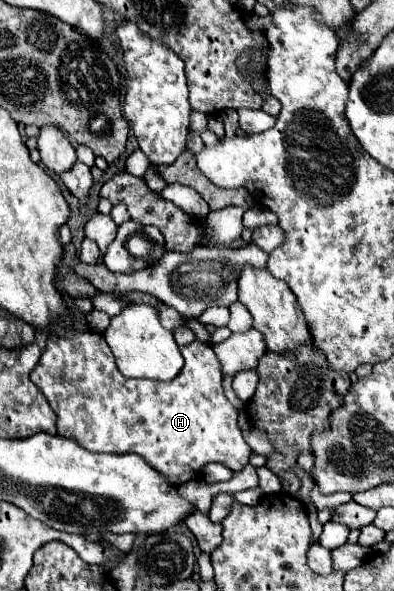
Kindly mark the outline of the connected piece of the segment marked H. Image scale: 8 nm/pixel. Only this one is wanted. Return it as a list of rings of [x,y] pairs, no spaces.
[[[71,332],[69,336],[51,336],[47,348],[41,354],[37,368],[31,372],[31,382],[45,394],[51,408],[57,414],[57,434],[79,442],[83,448],[99,454],[139,454],[151,468],[161,472],[169,484],[179,486],[201,476],[201,470],[209,462],[221,462],[233,472],[243,470],[253,450],[245,442],[241,428],[237,426],[237,408],[225,398],[221,388],[221,368],[215,360],[215,352],[209,344],[193,340],[181,346],[185,366],[169,380],[129,380],[125,378],[111,356],[101,332]]]

